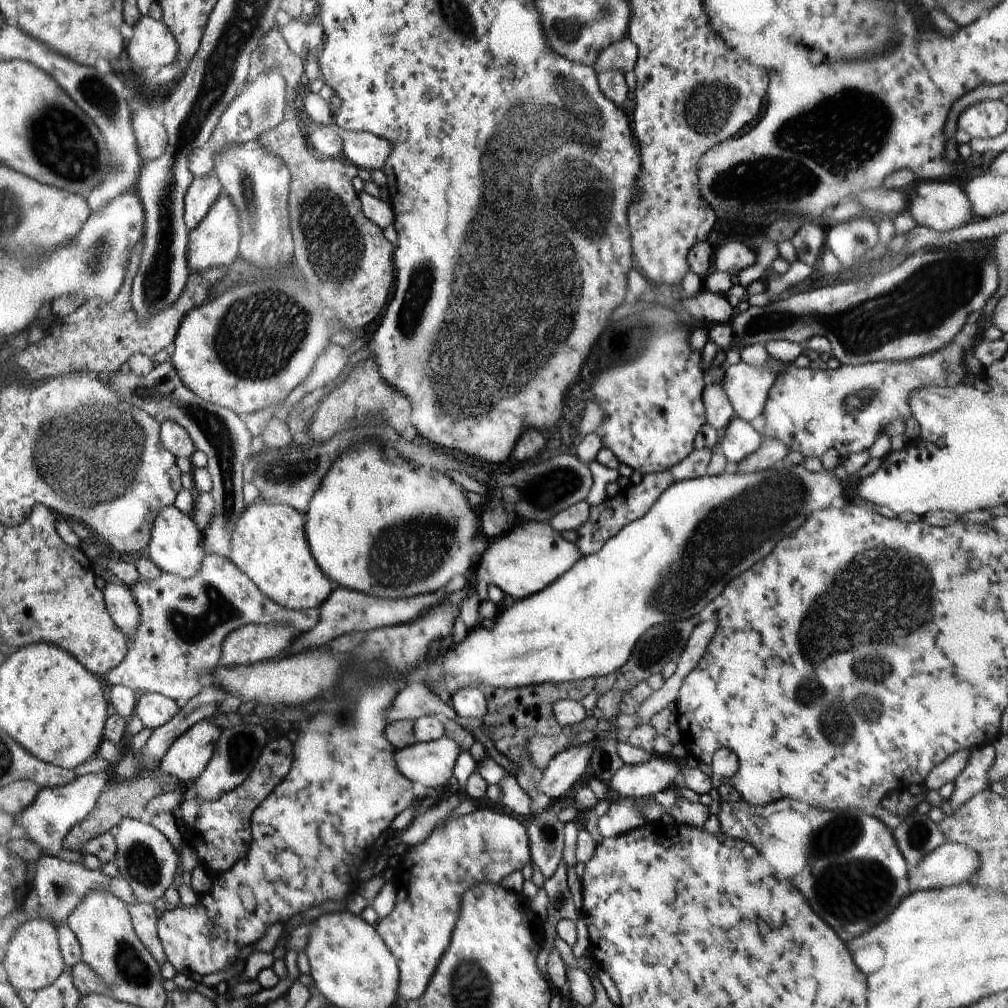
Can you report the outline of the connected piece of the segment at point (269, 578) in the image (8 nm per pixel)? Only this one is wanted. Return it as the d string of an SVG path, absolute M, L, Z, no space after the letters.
M255 500L238 517L230 541L229 559L281 607L295 611L318 608L330 598L334 584L312 556L305 531L305 516L282 503Z

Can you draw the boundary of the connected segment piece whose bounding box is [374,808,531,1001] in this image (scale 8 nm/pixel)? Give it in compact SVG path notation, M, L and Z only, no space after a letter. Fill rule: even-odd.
M484 808L458 818L451 818L441 828L435 828L421 844L410 847L409 851L408 860L414 862L413 868L410 862L410 870L408 870L410 878L403 878L400 875L395 878L393 883L395 887L394 908L388 916L379 919L374 927L399 962L399 996L407 1001L418 1001L426 992L432 973L450 942L450 935L459 913L462 893L473 884L484 881L499 884L501 878L515 870L521 870L524 864L530 862L531 850L527 829L516 817L500 812L500 810Z

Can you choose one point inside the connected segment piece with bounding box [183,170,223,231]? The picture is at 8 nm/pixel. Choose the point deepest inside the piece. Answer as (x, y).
(202, 193)

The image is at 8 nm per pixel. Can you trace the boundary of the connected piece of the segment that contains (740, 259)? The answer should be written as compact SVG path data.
M726 241L718 245L713 251L713 270L722 271L730 276L738 275L746 266L755 261L754 252L738 241Z

